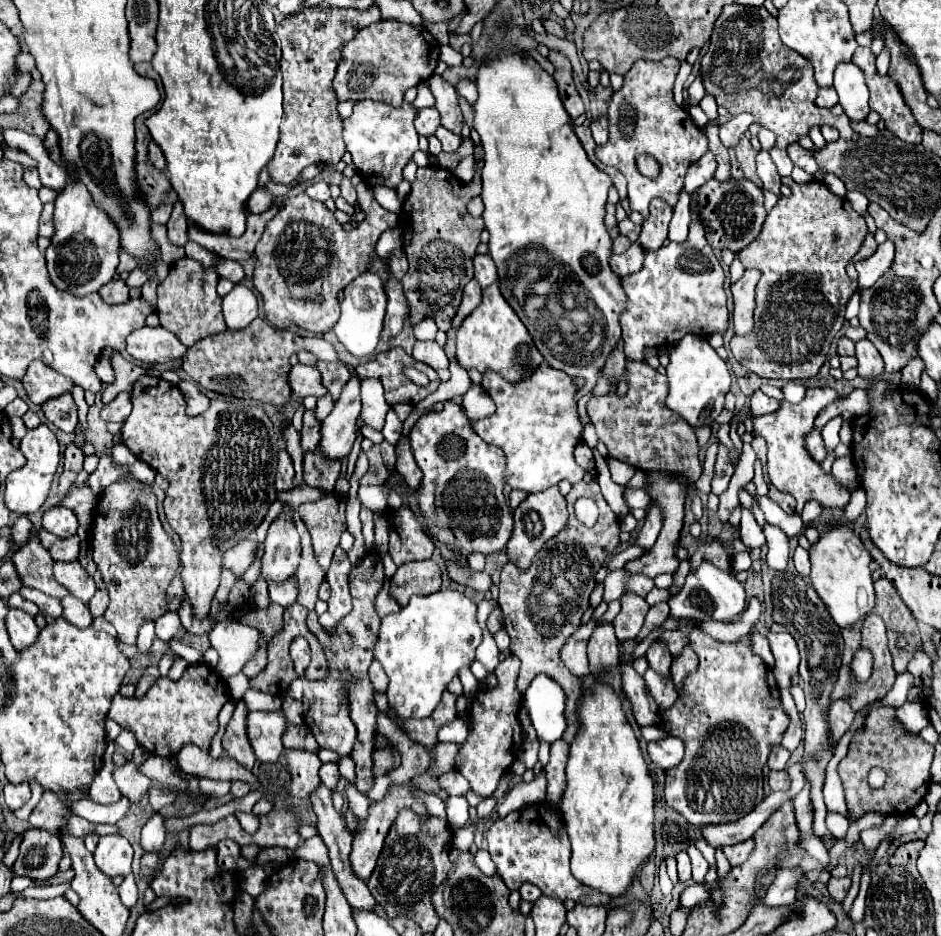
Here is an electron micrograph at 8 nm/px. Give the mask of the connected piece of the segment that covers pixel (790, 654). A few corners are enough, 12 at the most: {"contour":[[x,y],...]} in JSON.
{"contour":[[767,633],[773,677],[791,687],[799,649],[789,633]]}

